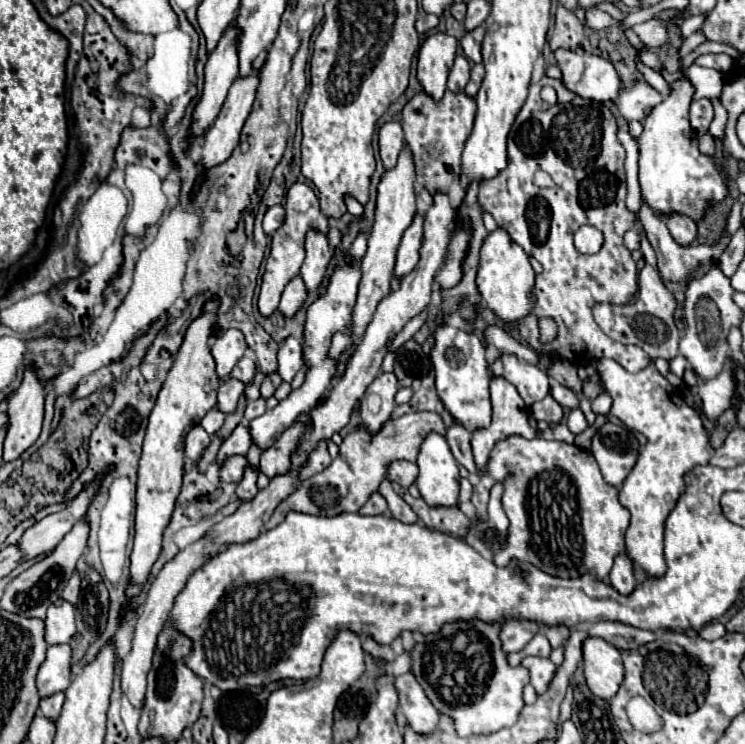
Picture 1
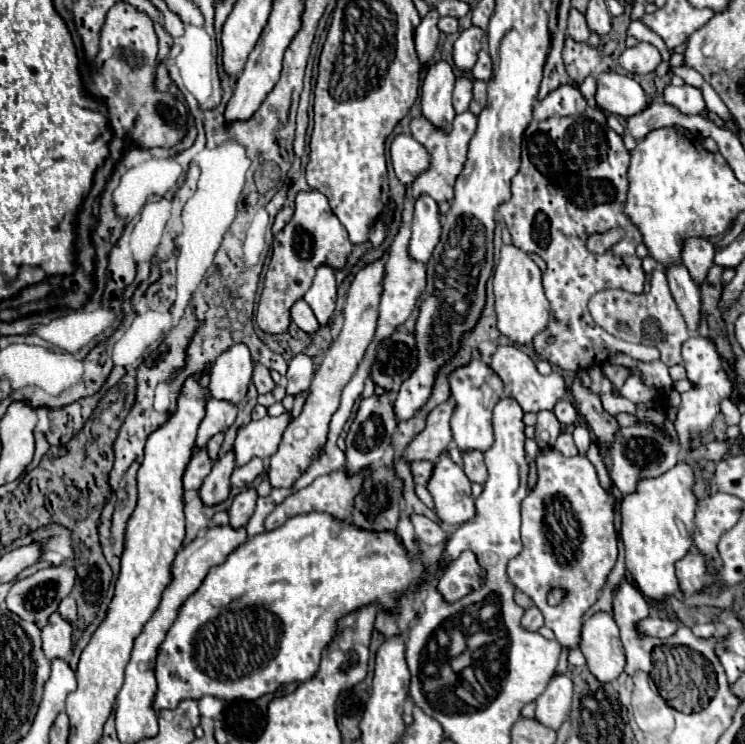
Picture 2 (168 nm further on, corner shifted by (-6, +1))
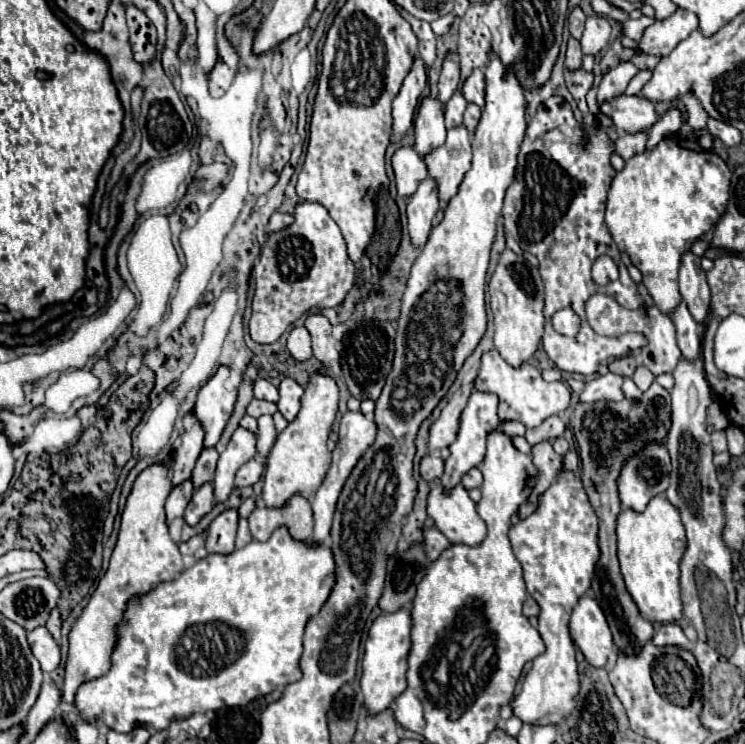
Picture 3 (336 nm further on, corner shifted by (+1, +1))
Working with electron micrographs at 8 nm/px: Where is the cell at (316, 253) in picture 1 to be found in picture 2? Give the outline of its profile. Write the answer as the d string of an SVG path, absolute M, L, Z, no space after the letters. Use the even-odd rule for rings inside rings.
M320 264L310 290L304 294L314 316L320 324L326 324L336 306L336 272L330 264Z

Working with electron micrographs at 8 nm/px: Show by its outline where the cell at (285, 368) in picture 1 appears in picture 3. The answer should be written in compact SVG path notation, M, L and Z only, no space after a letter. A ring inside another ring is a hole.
M283 378L283 380L281 380L281 386L279 386L279 394L281 394L281 398L279 398L279 402L277 402L279 412L283 414L283 418L285 418L287 422L293 422L293 420L297 418L299 408L301 408L303 388L301 388L295 380Z

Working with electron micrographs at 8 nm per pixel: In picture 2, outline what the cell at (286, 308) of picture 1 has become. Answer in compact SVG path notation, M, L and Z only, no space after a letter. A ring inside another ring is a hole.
M300 298L300 300L296 300L296 302L292 304L290 316L292 316L292 322L294 322L298 328L302 328L304 332L308 332L308 334L316 332L318 326L320 326L318 320L316 320L316 316L312 314L312 308L308 306L308 302L306 302L304 298Z

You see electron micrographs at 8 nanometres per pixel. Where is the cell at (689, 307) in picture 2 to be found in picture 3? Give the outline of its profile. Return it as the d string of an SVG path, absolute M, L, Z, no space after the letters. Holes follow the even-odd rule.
M685 302L679 304L679 308L673 312L673 324L677 328L677 344L681 350L683 360L697 360L701 350L701 338L699 338L699 326L693 322L693 316L689 314Z

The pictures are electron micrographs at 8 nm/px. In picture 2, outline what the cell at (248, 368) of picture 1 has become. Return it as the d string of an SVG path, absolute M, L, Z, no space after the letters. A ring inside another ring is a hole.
M258 362L254 364L252 382L254 382L254 386L256 386L258 394L266 394L268 390L272 390L272 388L274 388L274 382L272 382L272 378L270 378L268 368L266 368L266 366L262 366L262 364L258 364Z

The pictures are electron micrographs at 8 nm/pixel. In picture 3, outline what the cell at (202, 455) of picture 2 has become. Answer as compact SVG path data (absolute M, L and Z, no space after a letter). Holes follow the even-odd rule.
M187 480L181 486L175 486L165 502L165 514L167 514L167 524L171 524L177 516L183 516L189 500L193 494L193 484Z

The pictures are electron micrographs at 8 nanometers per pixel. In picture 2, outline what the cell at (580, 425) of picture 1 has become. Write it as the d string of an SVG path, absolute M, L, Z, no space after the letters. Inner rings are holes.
M580 424L580 426L576 426L574 428L574 442L576 442L576 446L578 446L578 450L580 450L580 454L584 454L586 450L588 450L588 446L590 446L590 442L592 442L592 436L590 436L590 430L588 430L588 426L586 424Z

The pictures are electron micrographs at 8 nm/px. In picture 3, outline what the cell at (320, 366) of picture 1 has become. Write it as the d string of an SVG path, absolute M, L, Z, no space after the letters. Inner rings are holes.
M237 428L227 444L227 448L219 454L219 462L217 462L217 470L215 470L215 480L213 480L213 494L215 494L215 502L227 502L229 494L233 492L233 478L237 474L237 470L249 462L251 458L255 458L257 450L255 450L255 434L251 434L245 428Z

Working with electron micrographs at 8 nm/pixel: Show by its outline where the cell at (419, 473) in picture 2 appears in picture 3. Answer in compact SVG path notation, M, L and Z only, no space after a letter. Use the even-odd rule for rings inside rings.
M429 454L429 456L425 456L425 458L421 460L419 472L421 472L421 476L423 476L427 482L433 482L433 480L441 478L441 474L443 474L443 460L441 460L439 456L435 456L435 454Z

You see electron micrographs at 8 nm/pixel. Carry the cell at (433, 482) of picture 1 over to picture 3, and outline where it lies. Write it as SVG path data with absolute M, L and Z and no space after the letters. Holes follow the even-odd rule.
M435 482L435 488L431 488L429 494L427 514L451 544L477 546L487 534L485 522L463 486L455 486L449 494L441 494L441 484Z

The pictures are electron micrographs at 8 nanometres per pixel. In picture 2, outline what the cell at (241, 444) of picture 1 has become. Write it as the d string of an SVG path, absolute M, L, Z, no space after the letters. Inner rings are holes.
M230 450L224 458L216 460L212 466L212 472L204 478L200 486L200 496L204 504L218 504L228 498L230 492L230 474L236 466L234 450Z

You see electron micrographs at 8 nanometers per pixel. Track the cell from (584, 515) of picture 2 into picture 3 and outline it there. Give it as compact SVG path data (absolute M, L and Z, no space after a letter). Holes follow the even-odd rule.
M559 472L557 480L541 496L537 512L531 514L529 518L521 520L519 524L511 526L509 538L513 544L513 554L517 556L517 560L523 566L523 578L527 584L527 592L541 606L537 630L545 642L545 652L533 660L531 670L525 674L523 690L511 700L513 716L517 716L523 724L531 724L531 726L561 724L575 710L577 696L579 696L579 672L577 672L577 660L575 660L575 644L569 636L569 616L571 616L573 606L577 604L577 598L581 598L581 594L585 594L591 586L593 566L595 566L597 554L599 554L597 516L593 514L593 508L589 506L589 500L587 500L587 494L581 486L581 480L575 474Z

